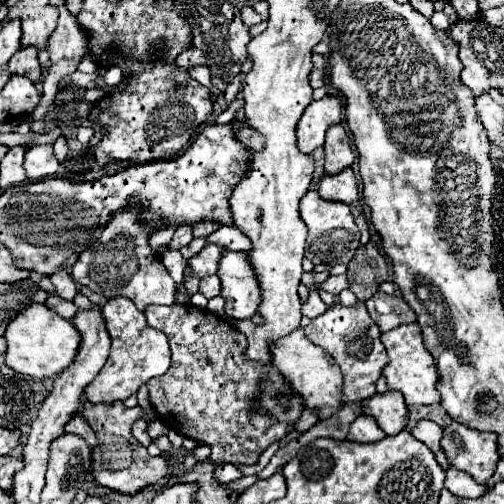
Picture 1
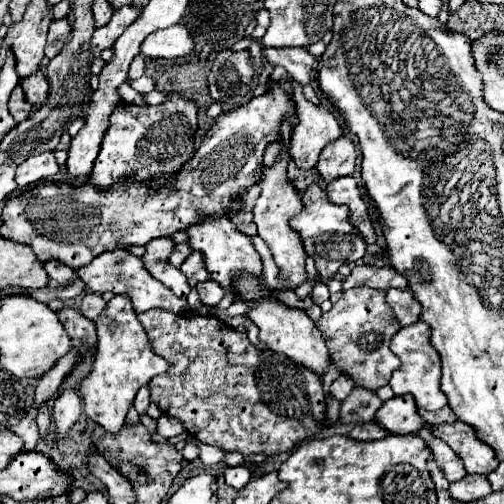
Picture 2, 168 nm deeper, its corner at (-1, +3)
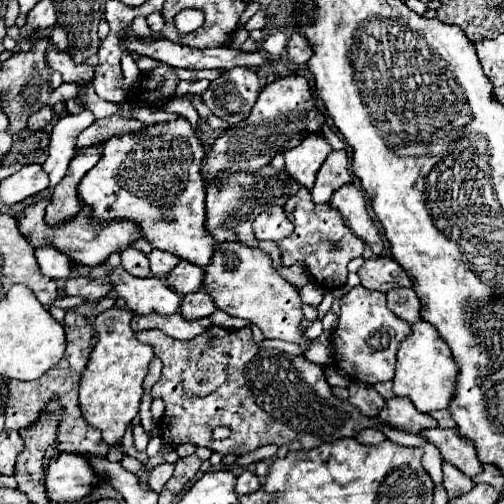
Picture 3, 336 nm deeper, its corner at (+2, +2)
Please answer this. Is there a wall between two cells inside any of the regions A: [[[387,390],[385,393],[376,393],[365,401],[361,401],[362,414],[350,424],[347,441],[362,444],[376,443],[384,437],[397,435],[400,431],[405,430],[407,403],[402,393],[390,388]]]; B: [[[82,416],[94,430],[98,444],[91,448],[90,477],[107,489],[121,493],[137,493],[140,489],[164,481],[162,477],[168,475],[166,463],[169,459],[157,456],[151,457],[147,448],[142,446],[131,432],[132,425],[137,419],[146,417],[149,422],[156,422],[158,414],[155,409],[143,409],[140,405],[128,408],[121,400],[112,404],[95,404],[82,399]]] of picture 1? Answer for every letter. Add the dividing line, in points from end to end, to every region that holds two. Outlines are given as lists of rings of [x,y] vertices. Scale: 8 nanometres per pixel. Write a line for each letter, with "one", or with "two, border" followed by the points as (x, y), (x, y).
A: two, border (362, 414), (371, 416), (386, 436)
B: one

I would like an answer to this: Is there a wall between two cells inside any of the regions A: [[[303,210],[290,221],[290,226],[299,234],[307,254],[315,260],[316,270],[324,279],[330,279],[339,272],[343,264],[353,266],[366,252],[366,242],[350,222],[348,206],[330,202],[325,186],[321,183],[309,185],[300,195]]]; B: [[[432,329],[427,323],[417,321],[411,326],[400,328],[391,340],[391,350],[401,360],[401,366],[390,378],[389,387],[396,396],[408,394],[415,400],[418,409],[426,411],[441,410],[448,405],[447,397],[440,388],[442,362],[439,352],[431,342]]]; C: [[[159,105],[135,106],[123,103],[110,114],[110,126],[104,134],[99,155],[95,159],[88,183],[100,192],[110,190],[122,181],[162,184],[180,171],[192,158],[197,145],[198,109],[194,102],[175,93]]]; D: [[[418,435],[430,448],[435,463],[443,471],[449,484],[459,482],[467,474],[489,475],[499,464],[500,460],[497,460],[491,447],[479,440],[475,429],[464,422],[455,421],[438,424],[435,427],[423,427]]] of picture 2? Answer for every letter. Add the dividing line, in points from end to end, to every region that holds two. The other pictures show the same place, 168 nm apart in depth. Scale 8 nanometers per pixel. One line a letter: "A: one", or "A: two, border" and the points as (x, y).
A: one
B: one
C: one
D: two, border (430, 427), (430, 431), (442, 439), (458, 457), (467, 473)

